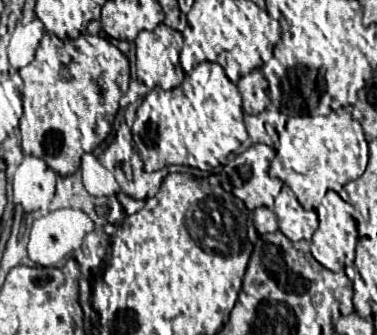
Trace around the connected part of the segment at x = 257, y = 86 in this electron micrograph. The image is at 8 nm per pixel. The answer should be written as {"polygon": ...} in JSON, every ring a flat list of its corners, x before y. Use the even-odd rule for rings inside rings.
{"polygon":[[259,69,241,77,237,87,239,87,239,93,243,97,243,111,245,113,257,115,257,113,265,111,270,104,268,82]]}

